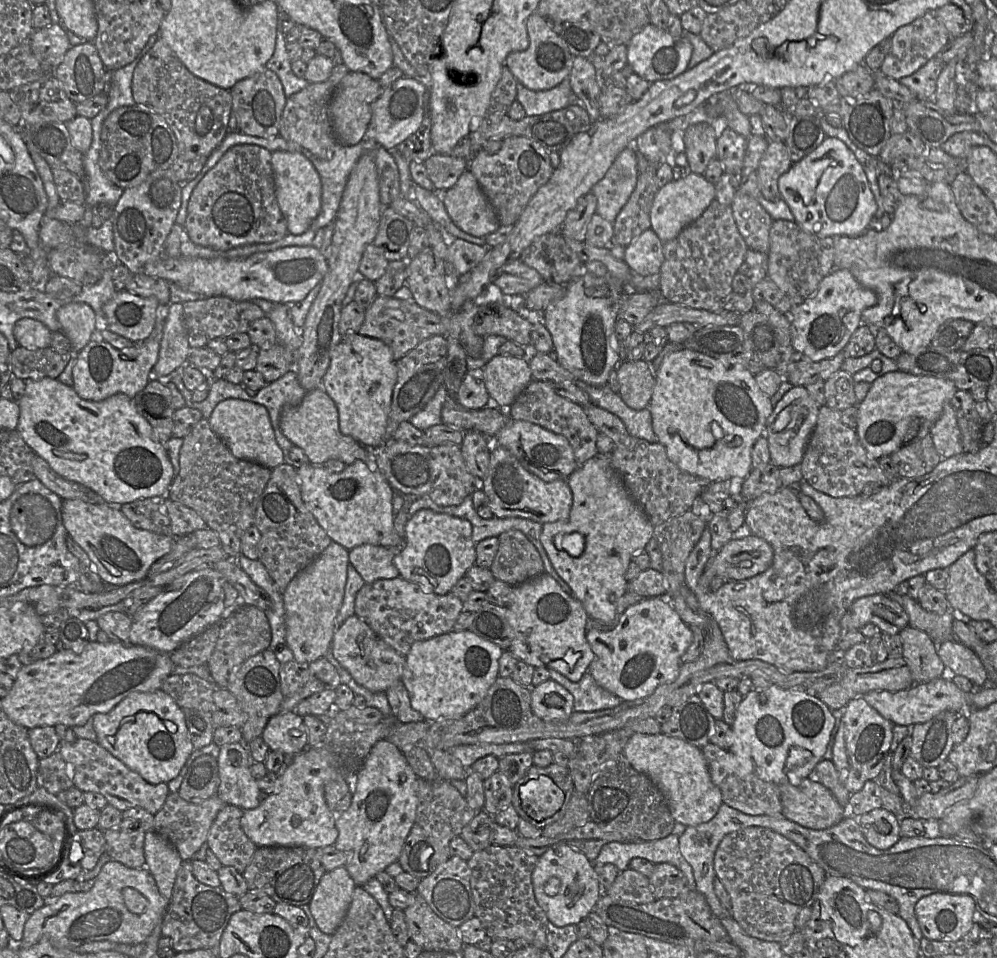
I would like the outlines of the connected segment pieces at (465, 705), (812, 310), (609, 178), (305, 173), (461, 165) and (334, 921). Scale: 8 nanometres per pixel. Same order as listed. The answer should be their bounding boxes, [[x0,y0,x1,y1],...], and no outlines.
[[401,630,503,721],[790,268,877,361],[591,148,638,223],[271,152,322,233],[423,154,469,192],[308,867,357,935]]

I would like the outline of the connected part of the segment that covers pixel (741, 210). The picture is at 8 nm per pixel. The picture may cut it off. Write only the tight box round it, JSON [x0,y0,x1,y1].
[731,187,773,253]

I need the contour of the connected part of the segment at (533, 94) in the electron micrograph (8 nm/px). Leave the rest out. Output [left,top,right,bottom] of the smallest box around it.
[516,78,571,116]

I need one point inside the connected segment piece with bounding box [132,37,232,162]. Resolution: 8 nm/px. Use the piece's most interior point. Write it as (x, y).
(198, 112)

